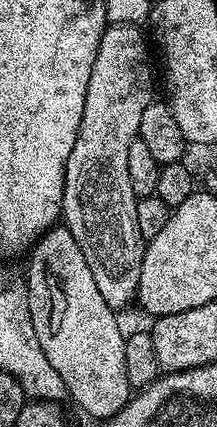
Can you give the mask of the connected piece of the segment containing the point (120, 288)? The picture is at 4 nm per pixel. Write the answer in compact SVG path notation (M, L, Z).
M112 23L105 27L102 33L102 41L98 45L98 57L94 57L94 69L90 73L90 85L86 89L86 105L82 109L82 125L78 129L78 137L74 141L74 149L70 149L70 157L66 161L66 173L64 174L64 196L62 197L62 223L63 226L74 233L74 241L78 241L78 249L82 249L82 257L86 257L86 265L90 265L90 273L94 273L94 285L98 285L98 293L102 293L102 301L114 309L121 309L128 302L136 299L136 290L140 280L140 270L144 260L146 240L138 227L138 209L136 208L138 196L134 193L130 181L130 169L126 165L126 153L130 150L130 141L134 141L140 134L142 125L142 112L146 105L154 102L152 95L152 63L148 60L148 43L144 35L139 31L136 23Z

